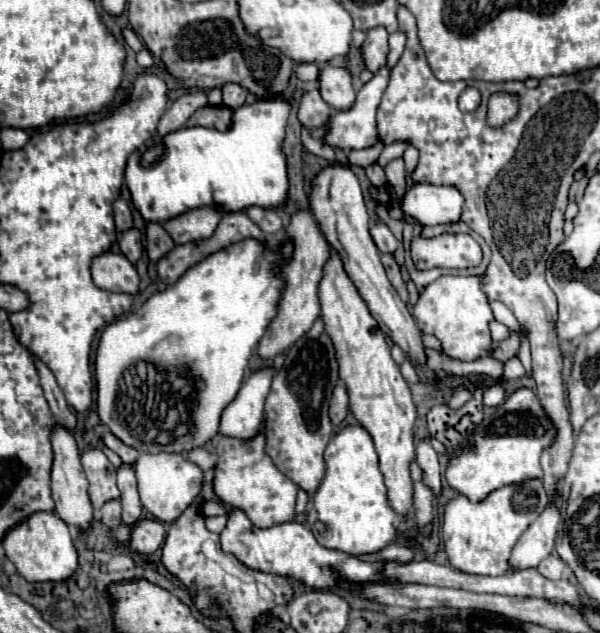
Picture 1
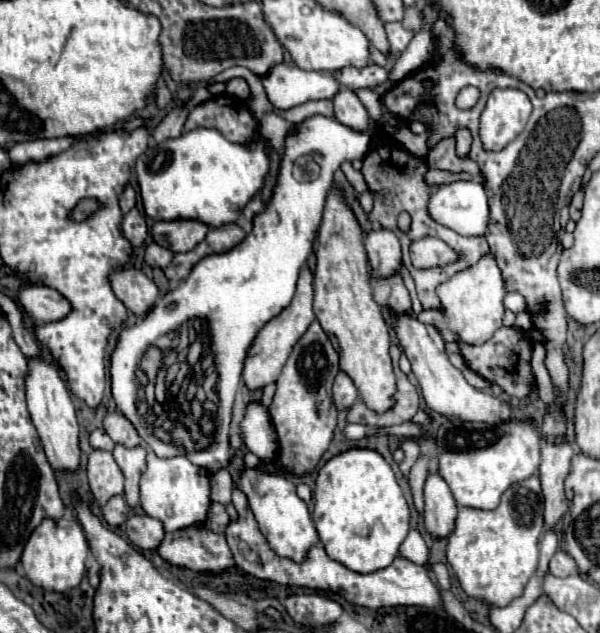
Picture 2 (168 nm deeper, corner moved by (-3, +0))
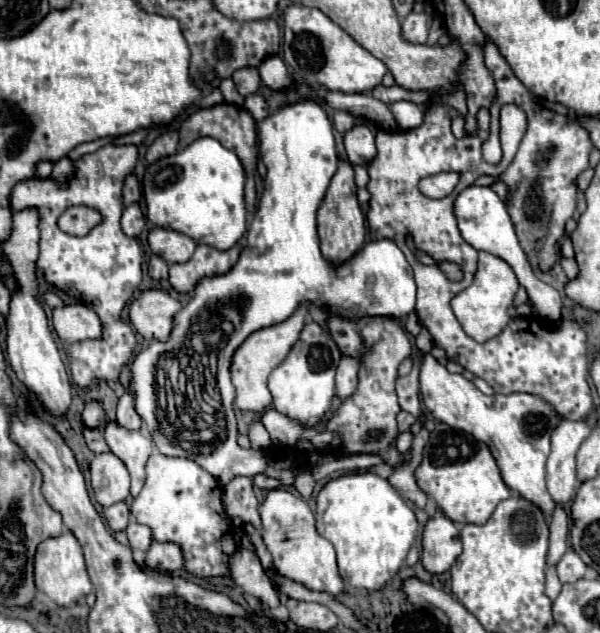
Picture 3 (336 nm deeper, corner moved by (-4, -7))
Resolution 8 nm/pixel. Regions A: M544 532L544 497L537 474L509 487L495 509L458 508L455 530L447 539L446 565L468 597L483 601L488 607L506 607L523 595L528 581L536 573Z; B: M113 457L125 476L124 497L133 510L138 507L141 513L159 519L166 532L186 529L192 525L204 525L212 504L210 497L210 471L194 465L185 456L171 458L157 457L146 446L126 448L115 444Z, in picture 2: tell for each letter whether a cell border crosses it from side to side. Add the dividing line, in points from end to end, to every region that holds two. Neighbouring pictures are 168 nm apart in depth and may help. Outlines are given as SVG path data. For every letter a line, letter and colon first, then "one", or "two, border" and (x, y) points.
A: one
B: two, border (149, 449), (145, 455), (145, 468), (139, 480), (138, 506)

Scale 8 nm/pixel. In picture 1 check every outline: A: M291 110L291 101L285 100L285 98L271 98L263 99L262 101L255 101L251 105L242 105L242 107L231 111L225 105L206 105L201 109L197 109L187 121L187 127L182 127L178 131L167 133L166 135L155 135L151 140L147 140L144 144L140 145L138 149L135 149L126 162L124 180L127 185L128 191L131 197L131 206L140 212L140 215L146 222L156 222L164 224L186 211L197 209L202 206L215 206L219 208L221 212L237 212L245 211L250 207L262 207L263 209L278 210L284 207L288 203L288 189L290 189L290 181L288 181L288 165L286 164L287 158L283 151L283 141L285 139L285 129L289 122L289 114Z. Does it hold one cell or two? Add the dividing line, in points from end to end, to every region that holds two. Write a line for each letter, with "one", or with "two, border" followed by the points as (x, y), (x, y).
A: two, border (233, 112), (228, 127), (223, 130), (199, 125), (187, 126)

